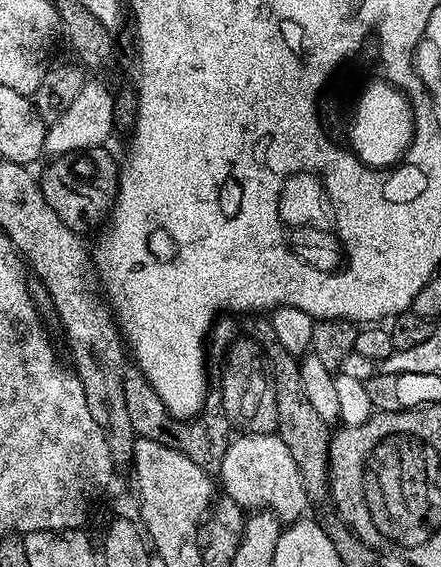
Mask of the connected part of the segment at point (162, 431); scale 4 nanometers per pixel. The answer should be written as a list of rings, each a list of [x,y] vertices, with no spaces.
[[[140,372],[126,373],[123,392],[127,400],[127,417],[131,419],[131,428],[137,438],[155,440],[167,448],[175,448],[175,452],[183,452],[187,460],[195,460],[195,464],[204,470],[220,471],[223,456],[231,441],[231,427],[225,415],[220,389],[210,389],[200,413],[196,418],[188,420],[175,417],[163,404],[163,400],[159,400],[153,385]]]

